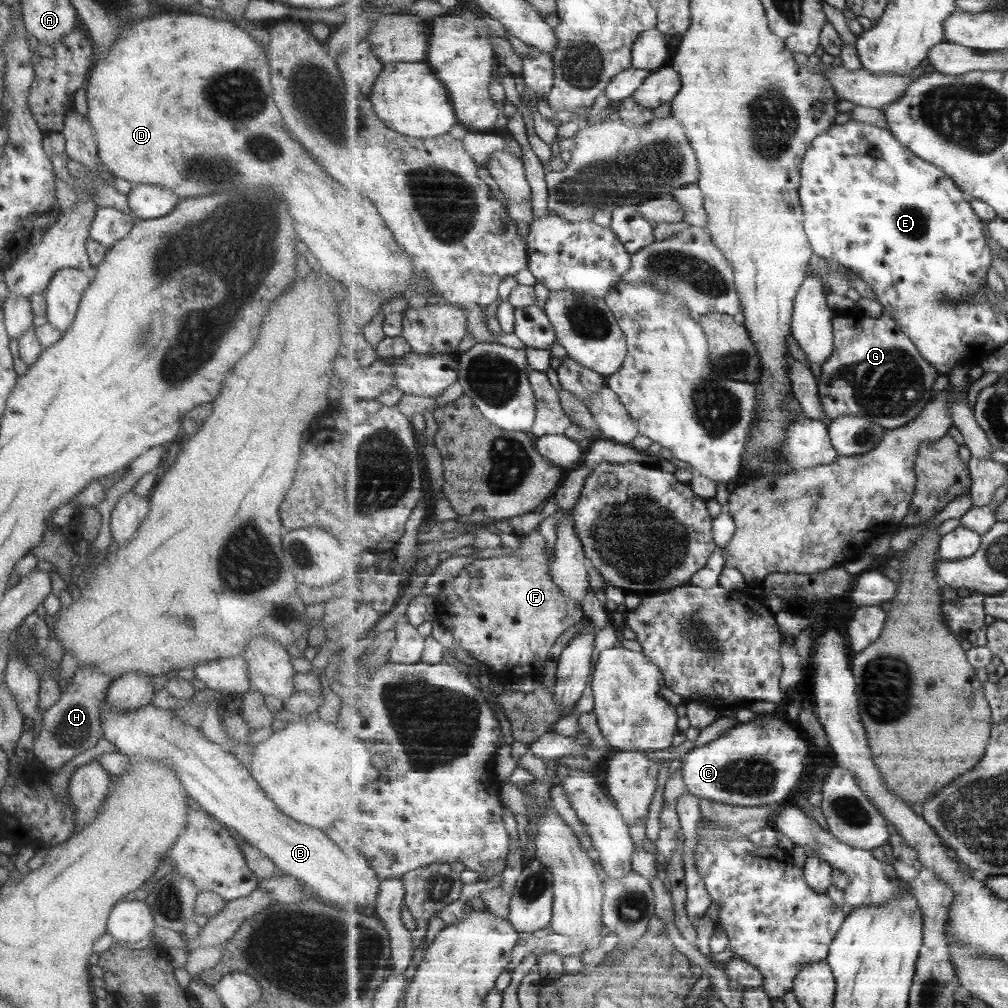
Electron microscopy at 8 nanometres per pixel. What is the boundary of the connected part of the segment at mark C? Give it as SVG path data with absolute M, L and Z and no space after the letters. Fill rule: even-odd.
M770 713L755 715L752 721L736 724L717 740L691 749L683 757L682 771L689 794L709 798L715 802L735 806L761 806L785 802L795 792L803 772L807 772L812 761L813 748L802 729L792 726L790 720L779 720Z

